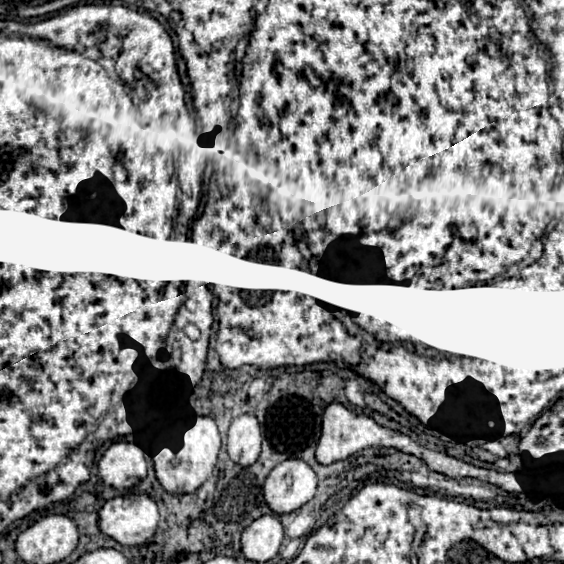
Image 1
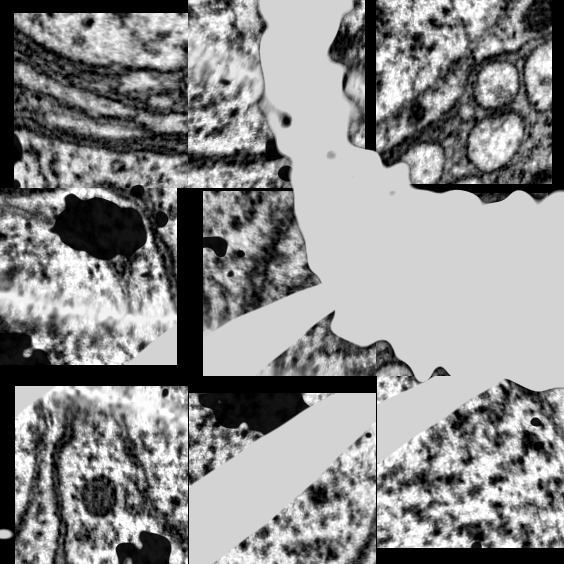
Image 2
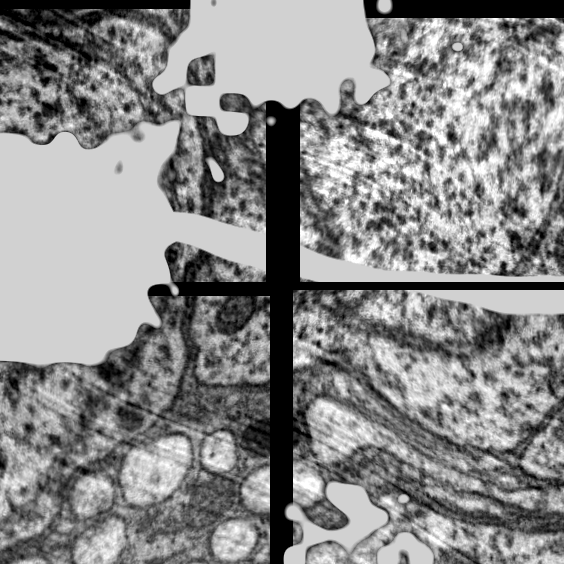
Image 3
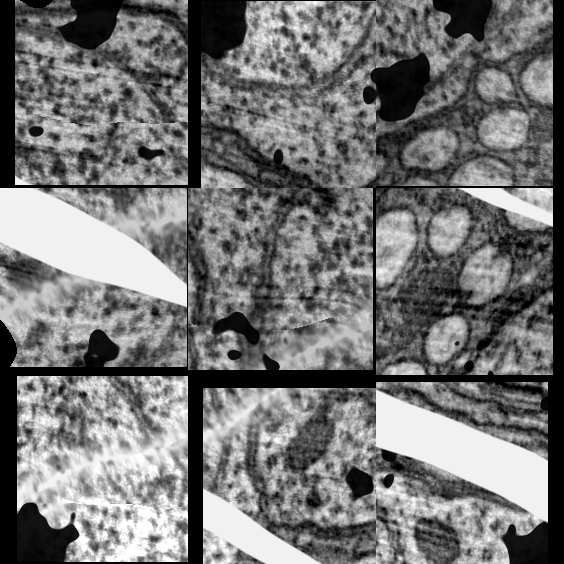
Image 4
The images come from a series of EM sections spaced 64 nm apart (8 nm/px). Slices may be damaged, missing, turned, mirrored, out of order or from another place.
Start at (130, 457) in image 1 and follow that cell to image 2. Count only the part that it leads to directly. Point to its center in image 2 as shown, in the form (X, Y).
(498, 84)

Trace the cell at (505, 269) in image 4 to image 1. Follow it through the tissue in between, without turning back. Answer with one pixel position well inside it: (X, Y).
(290, 487)

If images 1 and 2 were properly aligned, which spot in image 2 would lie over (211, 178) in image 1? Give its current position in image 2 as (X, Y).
(68, 409)

